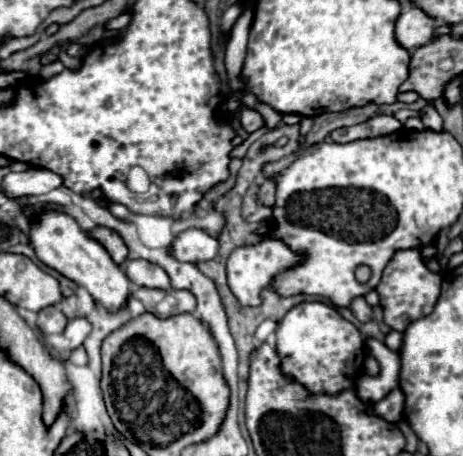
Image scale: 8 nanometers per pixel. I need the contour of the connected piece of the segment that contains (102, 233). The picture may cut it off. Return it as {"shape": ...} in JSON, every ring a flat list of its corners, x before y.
{"shape":[[98,226,98,228,94,228,90,234,108,250,108,254,112,256,112,260,114,260,116,264,122,264,122,262,126,260,128,248,126,248,124,240,122,240,114,230,104,228,104,226]]}

